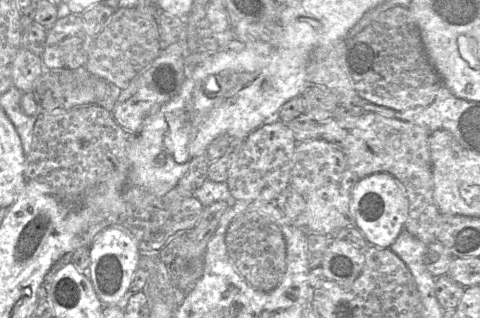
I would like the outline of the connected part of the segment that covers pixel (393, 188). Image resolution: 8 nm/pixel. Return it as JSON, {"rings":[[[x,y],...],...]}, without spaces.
{"rings":[[[375,173],[359,179],[350,193],[349,209],[355,226],[362,232],[368,244],[389,249],[404,230],[409,200],[390,174]]]}

